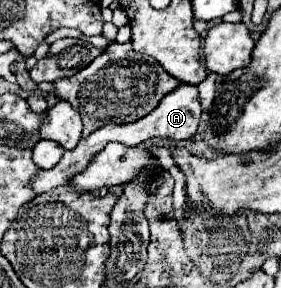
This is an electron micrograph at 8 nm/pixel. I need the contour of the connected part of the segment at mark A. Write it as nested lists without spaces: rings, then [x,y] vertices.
[[[180,85],[174,91],[170,91],[160,101],[160,105],[152,113],[142,117],[140,121],[134,121],[134,123],[128,123],[128,125],[110,123],[110,125],[104,125],[98,131],[90,133],[86,139],[82,139],[78,143],[78,147],[74,151],[66,151],[54,169],[38,173],[32,179],[32,189],[36,189],[36,193],[44,193],[44,191],[50,191],[50,189],[54,189],[58,185],[64,185],[80,169],[88,167],[88,161],[92,161],[92,155],[100,153],[100,149],[104,149],[110,141],[118,141],[122,145],[134,147],[134,145],[140,145],[140,143],[144,143],[148,139],[170,139],[170,141],[190,139],[190,137],[196,135],[196,129],[198,129],[198,123],[200,123],[200,115],[202,115],[202,109],[200,109],[200,101],[198,101],[198,89],[194,85]]]

